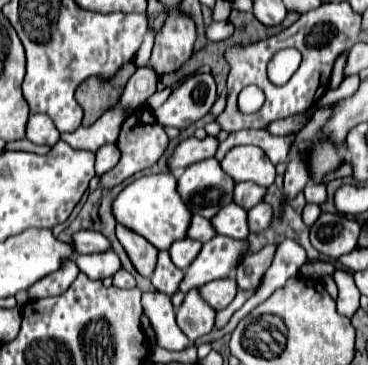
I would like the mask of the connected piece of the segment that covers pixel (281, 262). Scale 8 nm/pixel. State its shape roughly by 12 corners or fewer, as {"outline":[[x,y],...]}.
{"outline":[[283,240],[259,290],[223,328],[231,334],[241,318],[299,274],[305,250]]}

